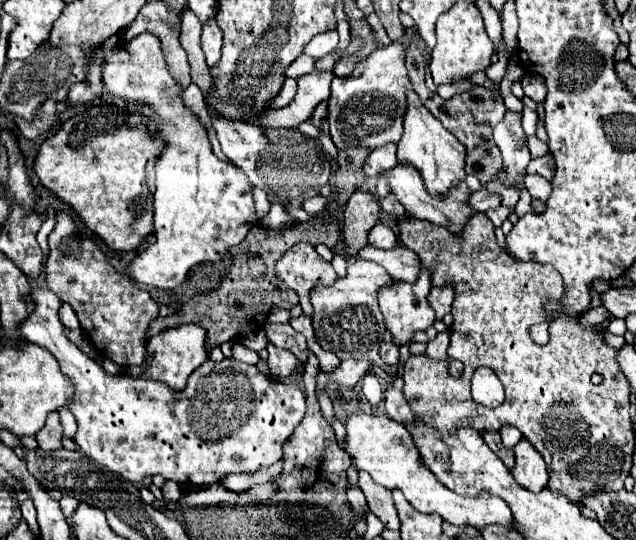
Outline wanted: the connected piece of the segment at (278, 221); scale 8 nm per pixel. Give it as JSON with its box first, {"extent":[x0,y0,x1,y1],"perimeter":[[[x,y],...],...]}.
{"extent":[263,203,295,229],"perimeter":[[[273,203],[269,215],[263,219],[263,227],[267,227],[267,229],[285,229],[285,227],[289,227],[293,223],[295,221],[287,215],[283,205],[279,205],[279,203]]]}

